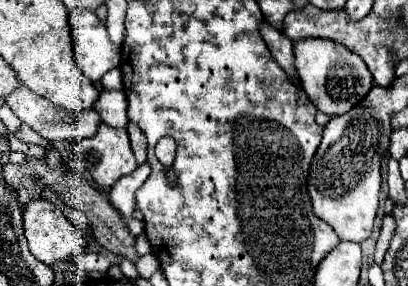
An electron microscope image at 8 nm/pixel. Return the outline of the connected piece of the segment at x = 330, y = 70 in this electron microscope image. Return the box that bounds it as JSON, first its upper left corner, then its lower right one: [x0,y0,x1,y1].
[294,38,374,116]

